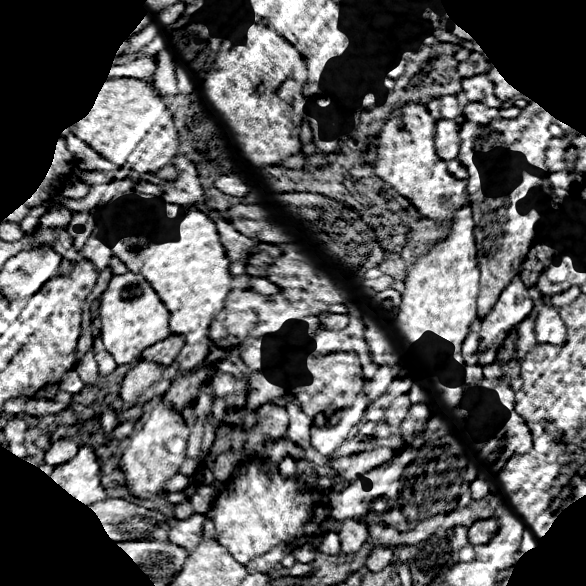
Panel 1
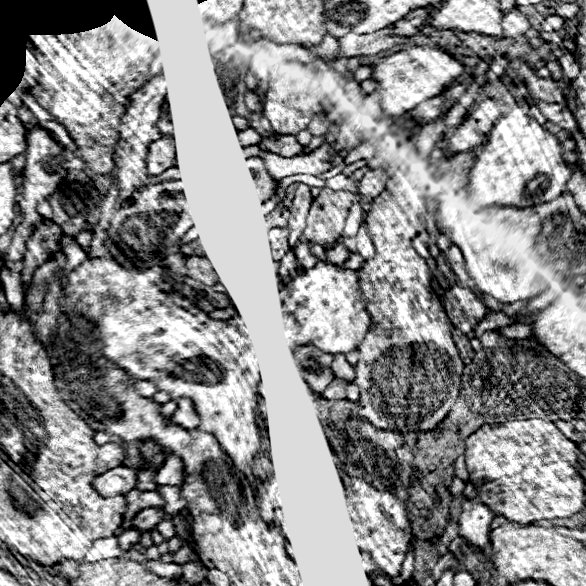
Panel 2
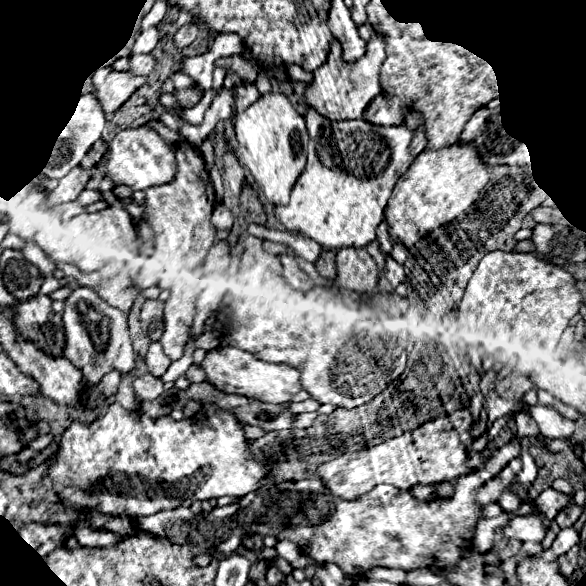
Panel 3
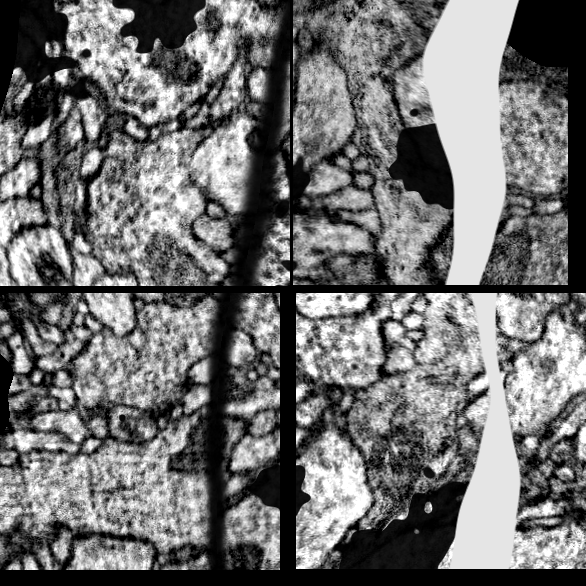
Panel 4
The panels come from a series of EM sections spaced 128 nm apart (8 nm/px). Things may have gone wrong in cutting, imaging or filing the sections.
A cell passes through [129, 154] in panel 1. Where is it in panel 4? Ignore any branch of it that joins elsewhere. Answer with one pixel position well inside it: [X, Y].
[320, 119]

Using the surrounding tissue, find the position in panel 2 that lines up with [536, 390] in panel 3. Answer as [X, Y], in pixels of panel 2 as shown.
[474, 562]

